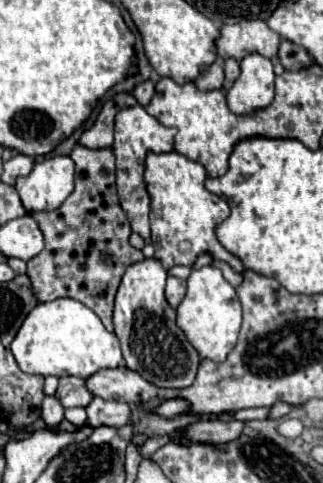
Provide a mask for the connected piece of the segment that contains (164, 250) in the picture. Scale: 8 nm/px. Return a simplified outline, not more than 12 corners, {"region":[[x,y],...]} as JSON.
{"region":[[178,152],[148,154],[154,258],[200,254],[244,272],[216,238],[230,206]]}

